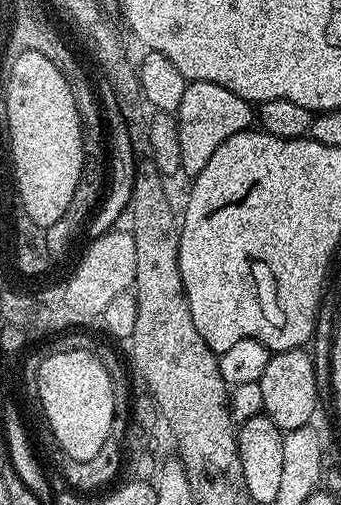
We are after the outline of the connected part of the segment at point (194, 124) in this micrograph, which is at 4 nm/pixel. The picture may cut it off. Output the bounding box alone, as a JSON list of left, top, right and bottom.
[176,81,256,177]

